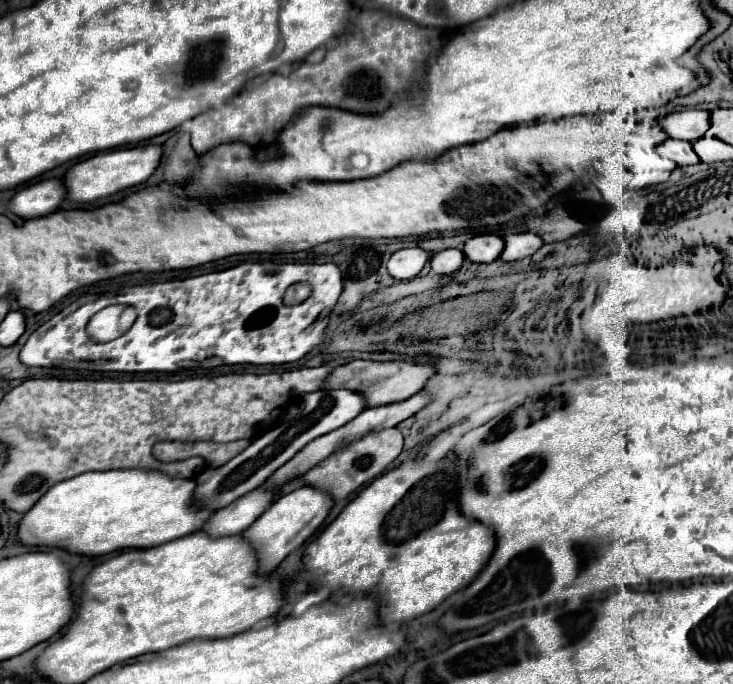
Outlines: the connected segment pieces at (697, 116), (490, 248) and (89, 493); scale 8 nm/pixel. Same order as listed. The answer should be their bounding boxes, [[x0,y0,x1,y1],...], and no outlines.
[[660,109,710,141],[462,235,504,263],[18,469,212,555]]

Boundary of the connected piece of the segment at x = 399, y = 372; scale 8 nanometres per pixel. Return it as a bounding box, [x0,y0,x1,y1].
[326,361,436,407]

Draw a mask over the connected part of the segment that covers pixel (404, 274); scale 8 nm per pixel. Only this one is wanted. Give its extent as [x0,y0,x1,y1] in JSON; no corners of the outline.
[388,247,432,279]

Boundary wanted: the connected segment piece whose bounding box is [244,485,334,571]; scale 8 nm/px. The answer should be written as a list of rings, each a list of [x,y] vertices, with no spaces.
[[[308,485],[300,487],[300,489],[294,489],[294,491],[286,493],[286,495],[282,495],[280,499],[276,499],[276,503],[266,513],[262,513],[260,521],[254,521],[244,531],[246,539],[252,541],[252,545],[260,551],[258,553],[260,569],[262,571],[276,569],[290,551],[304,545],[316,533],[316,529],[324,523],[324,519],[332,511],[332,507],[334,507],[332,495],[328,495],[322,489],[308,487]]]

